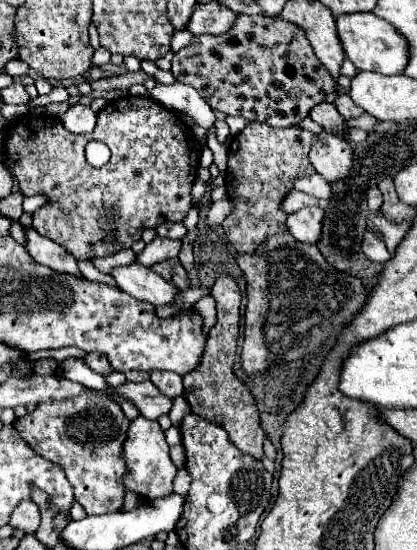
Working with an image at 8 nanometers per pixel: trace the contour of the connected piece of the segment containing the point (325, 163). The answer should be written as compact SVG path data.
M322 132L310 148L310 162L326 182L342 180L352 166L352 144L342 136Z

